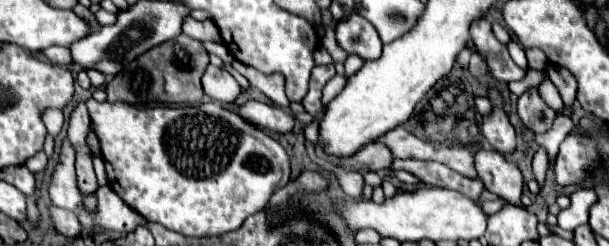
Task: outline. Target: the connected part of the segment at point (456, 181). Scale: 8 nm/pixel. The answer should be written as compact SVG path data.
M396 159L392 163L392 169L406 169L408 173L416 175L422 181L422 185L452 189L452 191L464 193L466 197L472 197L474 201L478 201L478 197L486 189L484 183L480 183L478 179L468 179L468 177L448 169L446 165L434 163L434 161L416 161L416 159L402 161L402 159Z

